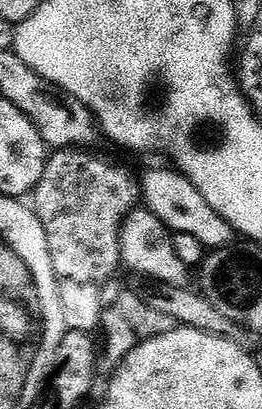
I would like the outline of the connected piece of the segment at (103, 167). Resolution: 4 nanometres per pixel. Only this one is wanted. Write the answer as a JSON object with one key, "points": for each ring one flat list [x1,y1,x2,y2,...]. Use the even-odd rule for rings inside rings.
{"points":[[63,148,55,151,53,155,46,161,46,169,40,178,40,182,34,187,32,193,32,207,34,213,40,218,40,222,44,226,44,234,48,238,48,254,52,258,52,270,56,278,56,286,60,290,60,310,64,310,64,322,67,329,71,332,89,332,91,334,97,333,98,323,102,317,104,309,100,304,100,294,103,287,107,285,110,279,119,275,118,268,122,264,122,250,121,250,121,234,122,224,131,212,135,211,136,205,140,200,140,184,137,179,134,180,117,164,114,160,109,160,106,156,97,156,96,153,90,152,94,150,79,150,77,148]]}

